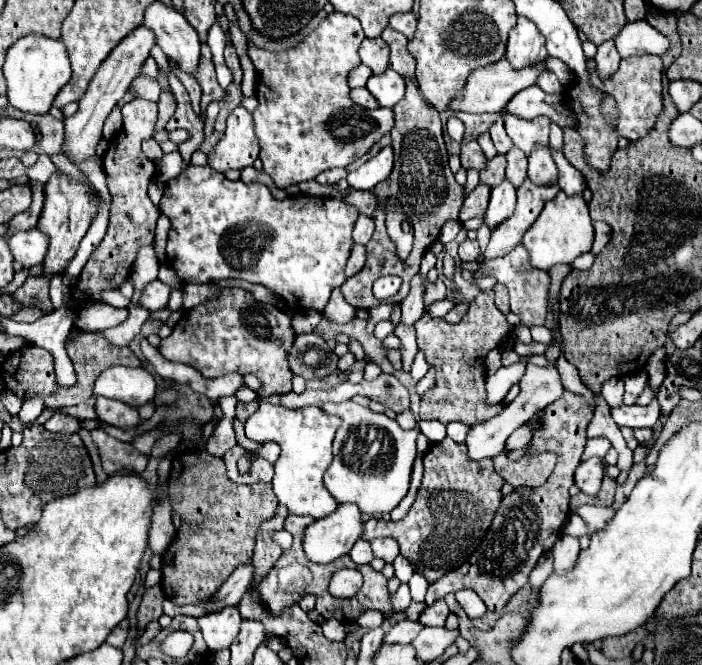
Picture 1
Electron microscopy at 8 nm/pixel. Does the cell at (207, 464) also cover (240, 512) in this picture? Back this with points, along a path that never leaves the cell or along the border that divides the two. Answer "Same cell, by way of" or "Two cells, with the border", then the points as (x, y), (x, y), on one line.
Same cell, by way of (242, 511)

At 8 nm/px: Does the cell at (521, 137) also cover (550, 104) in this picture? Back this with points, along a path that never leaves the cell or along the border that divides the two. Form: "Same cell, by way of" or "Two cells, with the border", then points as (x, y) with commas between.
Two cells, with the border (505, 110), (522, 119), (530, 120), (539, 116), (548, 116), (553, 122)

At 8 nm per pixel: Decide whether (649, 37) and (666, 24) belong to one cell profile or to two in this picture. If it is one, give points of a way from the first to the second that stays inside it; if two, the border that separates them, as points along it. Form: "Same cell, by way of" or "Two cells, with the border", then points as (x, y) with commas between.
Two cells, with the border (645, 19), (654, 29), (657, 29), (664, 37), (668, 38), (669, 49), (661, 56)

